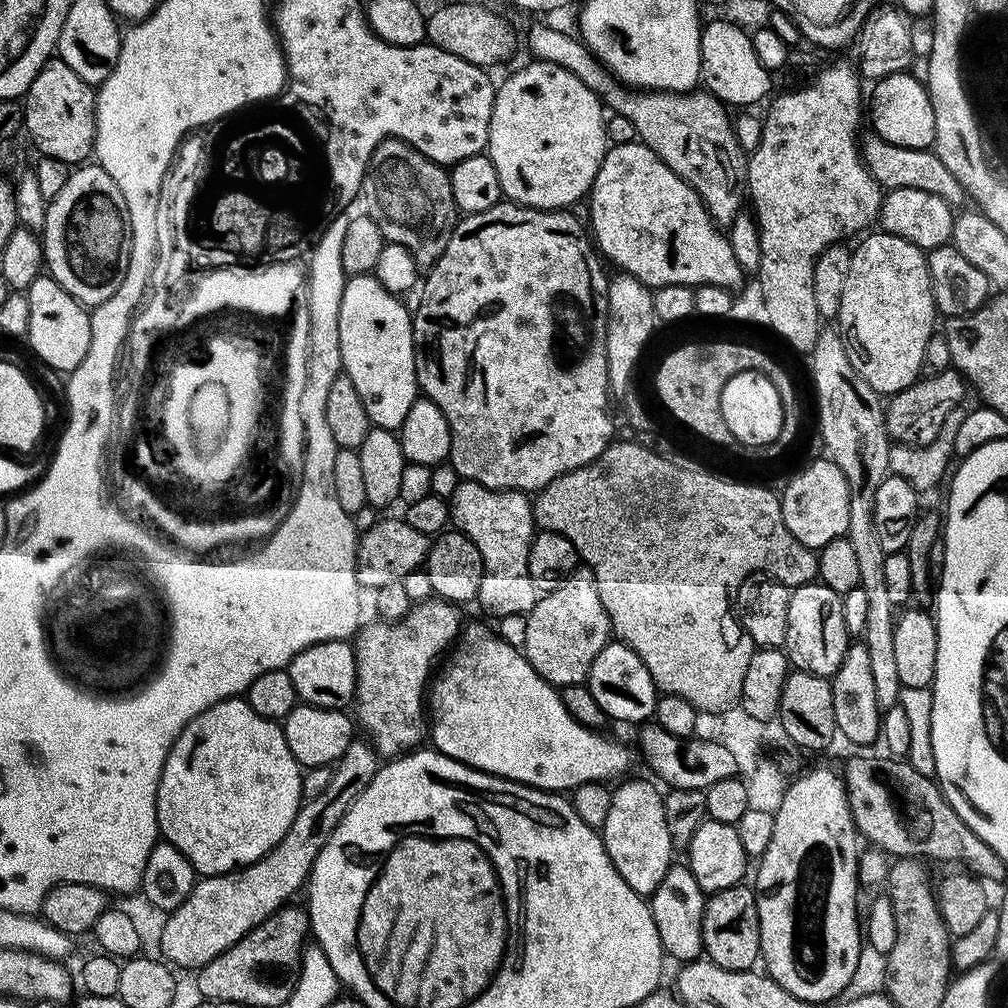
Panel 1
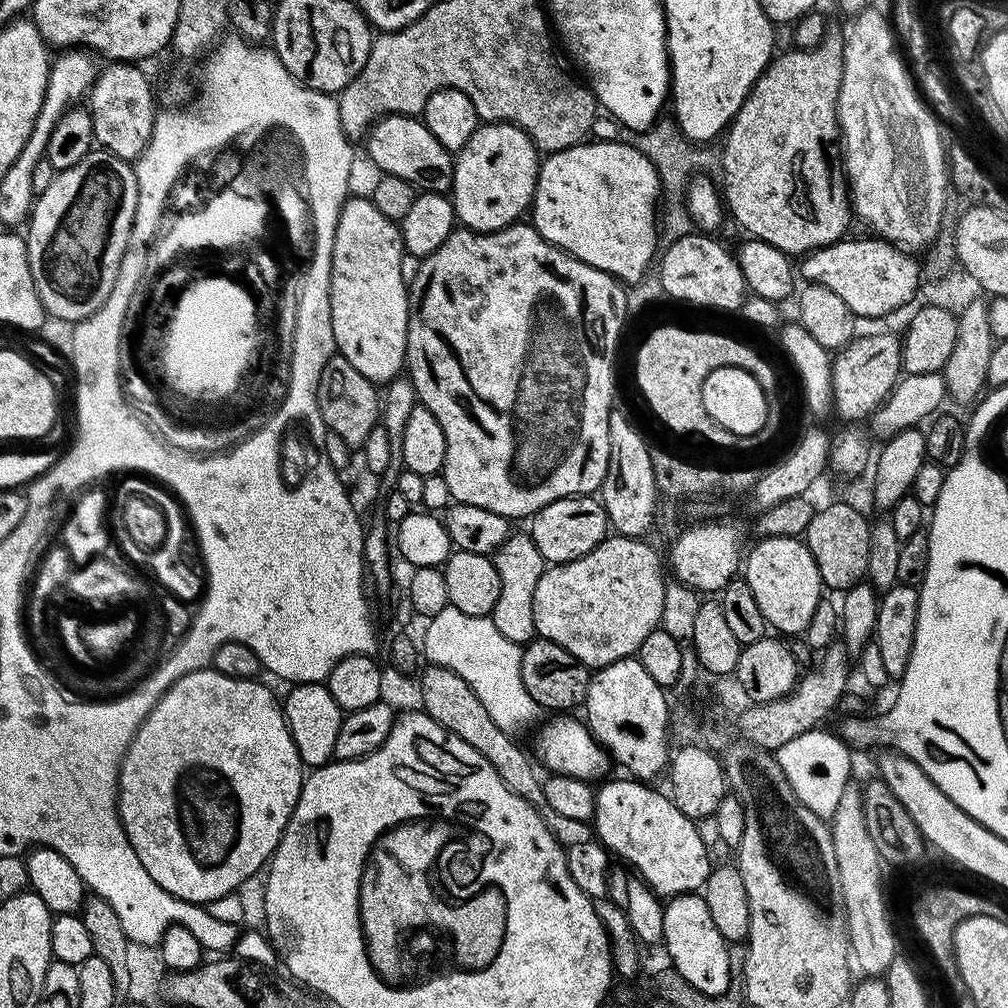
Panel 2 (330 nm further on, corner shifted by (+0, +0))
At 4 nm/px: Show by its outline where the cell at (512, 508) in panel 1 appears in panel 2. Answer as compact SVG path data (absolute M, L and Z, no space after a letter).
M513 531L509 534L506 542L502 542L502 546L494 553L494 559L500 579L500 593L490 619L504 637L510 638L510 642L523 646L537 639L534 626L534 586L538 586L538 578L542 578L546 562L542 554L538 554L538 546L534 546L527 531Z

